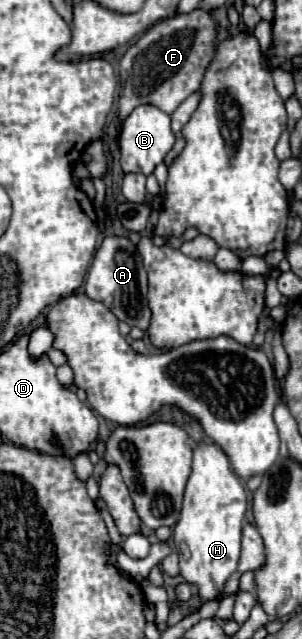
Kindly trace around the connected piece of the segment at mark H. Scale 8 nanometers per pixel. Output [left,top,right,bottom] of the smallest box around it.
[173,440,245,602]

